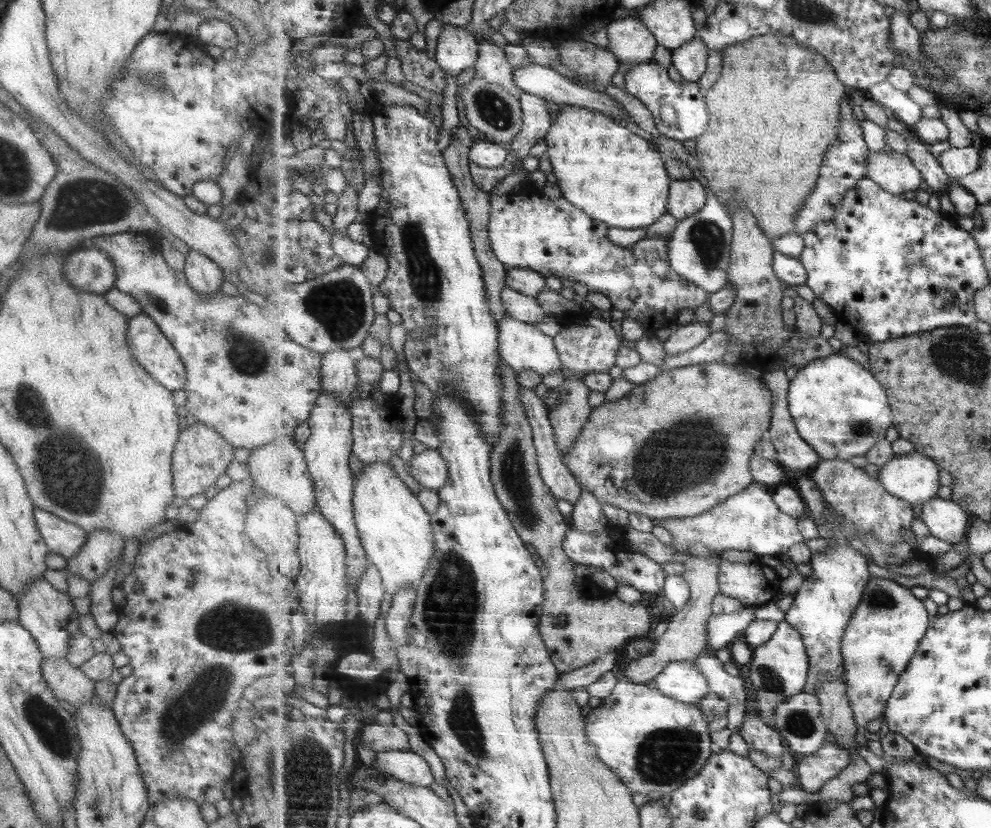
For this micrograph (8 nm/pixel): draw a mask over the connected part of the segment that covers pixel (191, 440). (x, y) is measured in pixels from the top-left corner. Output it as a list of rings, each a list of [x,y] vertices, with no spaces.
[[[195,422],[186,426],[177,437],[173,452],[171,453],[172,485],[175,496],[189,498],[203,493],[205,488],[215,484],[215,480],[226,471],[227,465],[234,459],[233,447],[216,431],[206,424]]]

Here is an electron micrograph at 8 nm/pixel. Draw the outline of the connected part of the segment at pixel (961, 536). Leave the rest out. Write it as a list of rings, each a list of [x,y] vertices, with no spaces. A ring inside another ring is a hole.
[[[940,497],[926,502],[919,518],[929,528],[931,535],[950,545],[965,540],[973,519],[959,503]]]

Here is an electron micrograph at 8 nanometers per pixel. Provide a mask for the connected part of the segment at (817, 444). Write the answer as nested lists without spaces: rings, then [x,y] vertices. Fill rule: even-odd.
[[[838,352],[827,358],[811,361],[802,367],[791,381],[788,392],[790,412],[799,434],[817,451],[822,460],[853,460],[855,456],[865,456],[869,450],[887,438],[887,430],[894,426],[893,410],[886,387],[862,363]]]

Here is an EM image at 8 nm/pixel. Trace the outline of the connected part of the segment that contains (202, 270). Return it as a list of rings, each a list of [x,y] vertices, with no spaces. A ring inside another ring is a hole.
[[[189,249],[184,264],[183,274],[185,274],[187,286],[195,290],[195,294],[211,296],[220,291],[224,278],[221,268],[216,266],[215,262],[209,260],[204,254]]]

